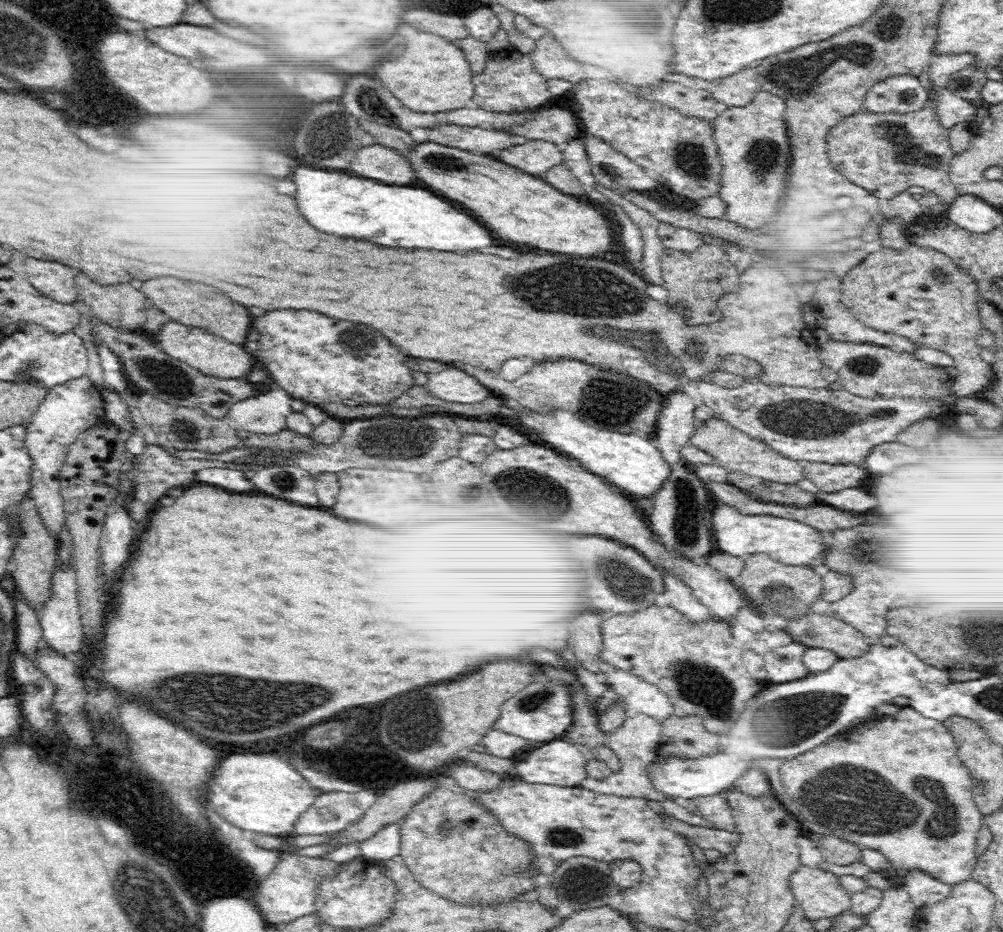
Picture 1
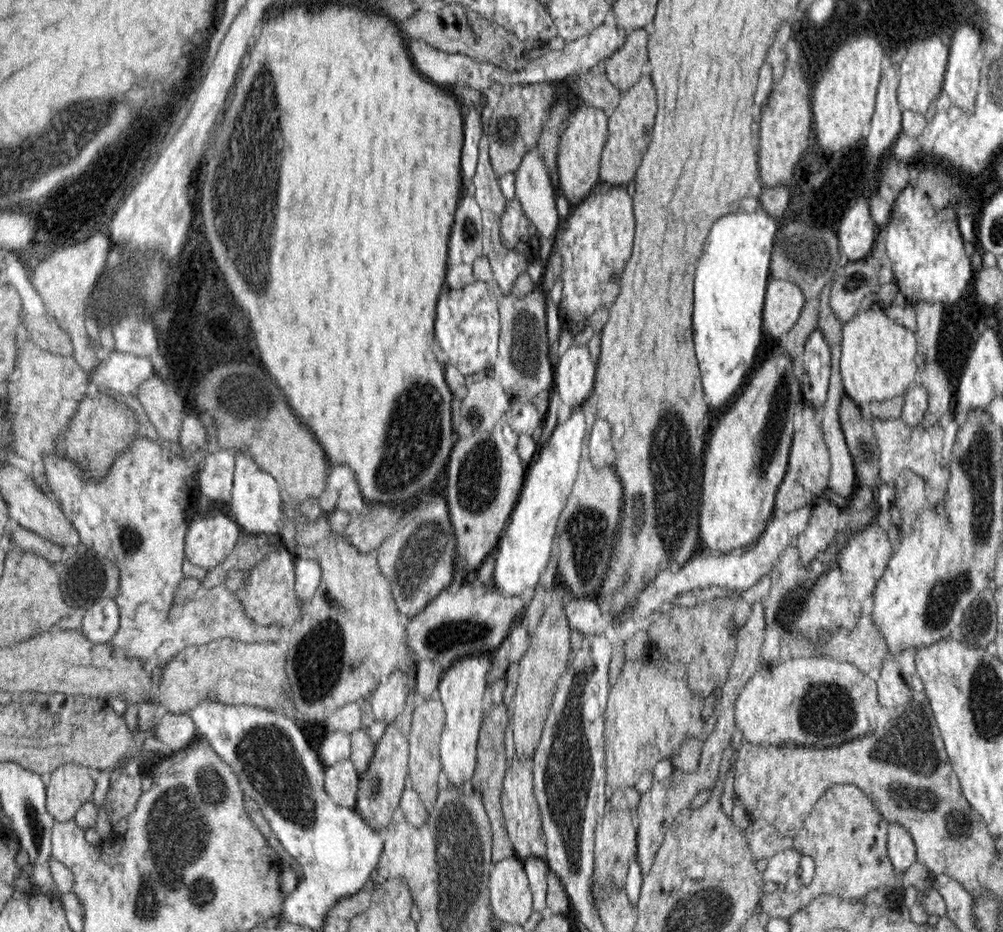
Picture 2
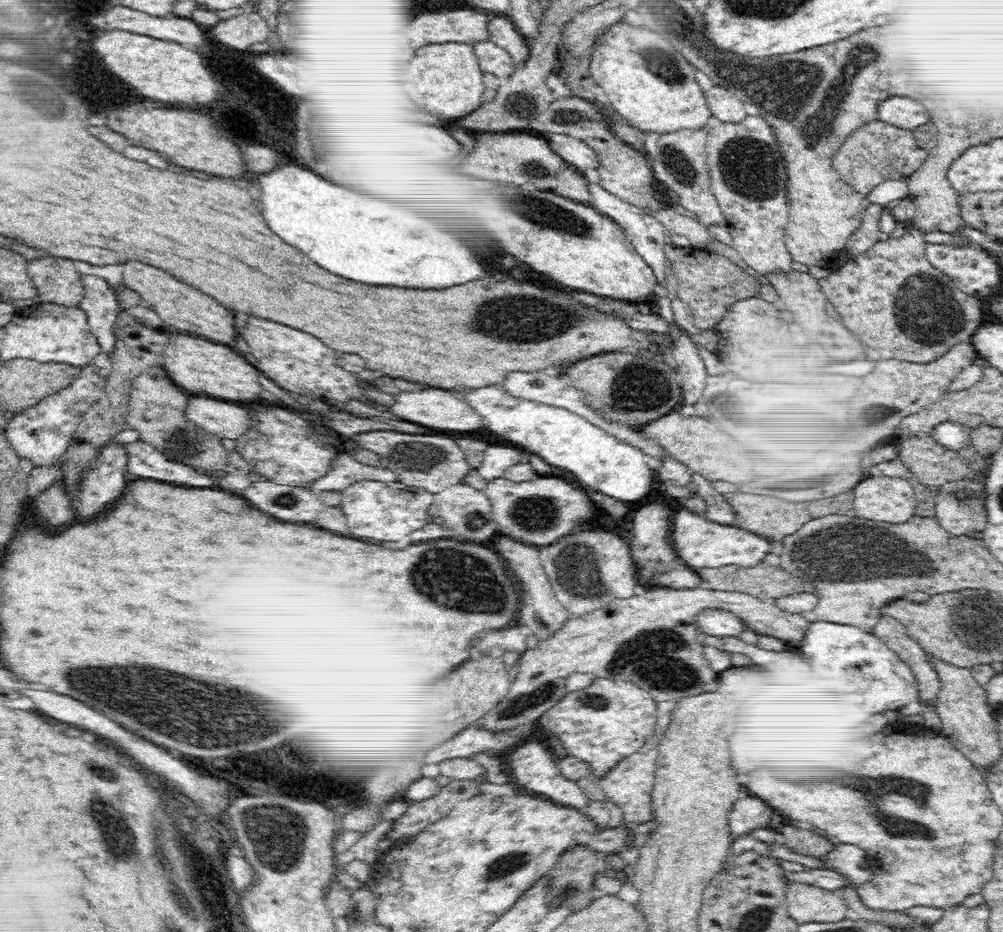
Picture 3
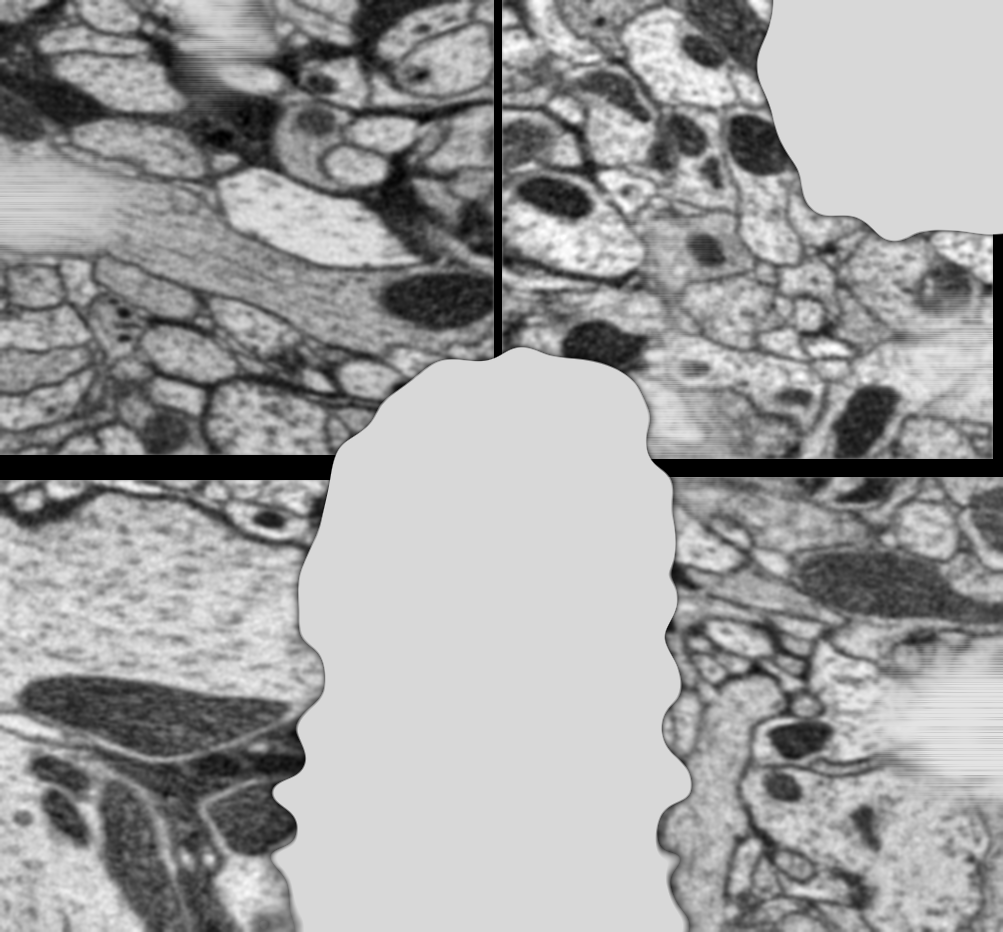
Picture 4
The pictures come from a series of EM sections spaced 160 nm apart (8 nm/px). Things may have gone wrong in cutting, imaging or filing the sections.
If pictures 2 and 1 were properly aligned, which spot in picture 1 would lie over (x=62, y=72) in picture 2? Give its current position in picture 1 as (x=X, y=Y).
(x=79, y=889)

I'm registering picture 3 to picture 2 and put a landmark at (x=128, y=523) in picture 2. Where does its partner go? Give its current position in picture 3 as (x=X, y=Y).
(x=519, y=855)

